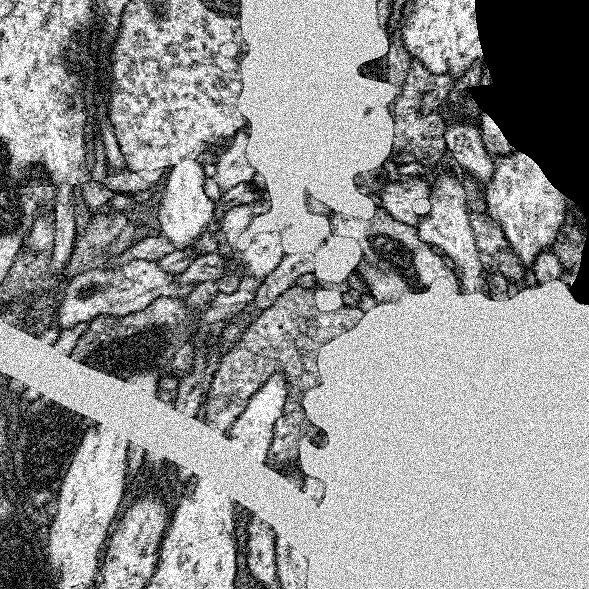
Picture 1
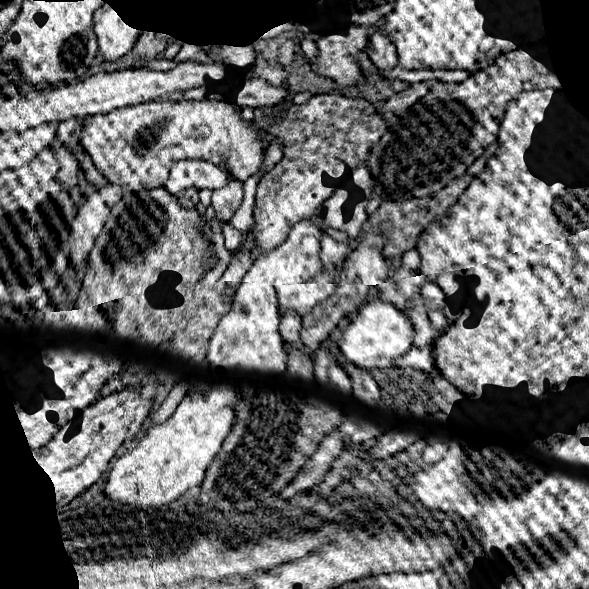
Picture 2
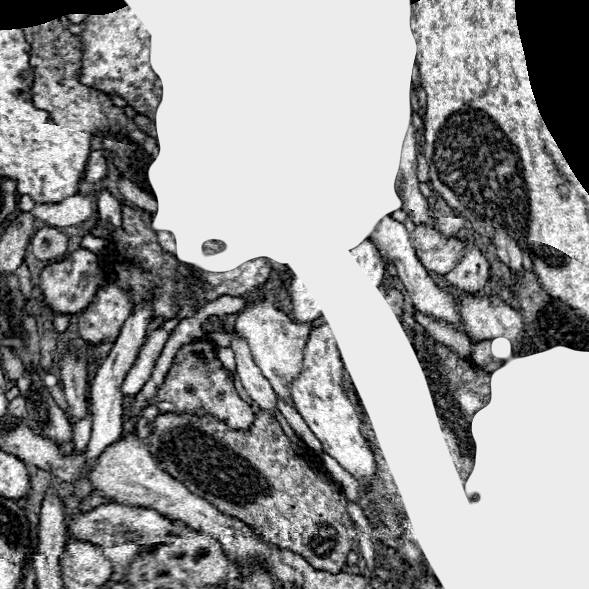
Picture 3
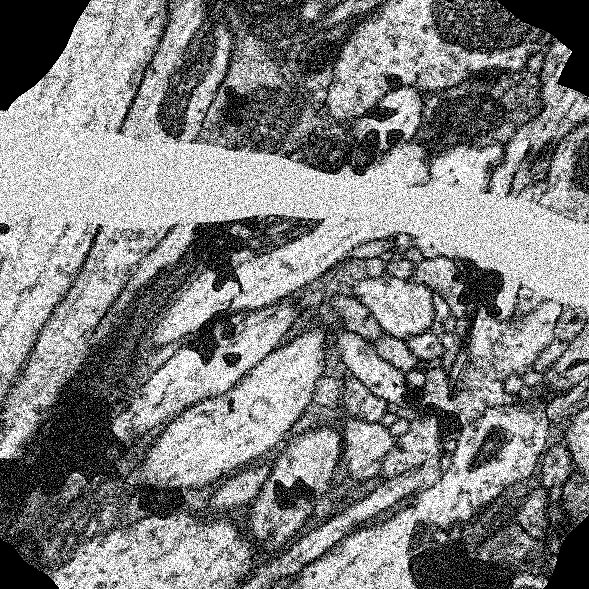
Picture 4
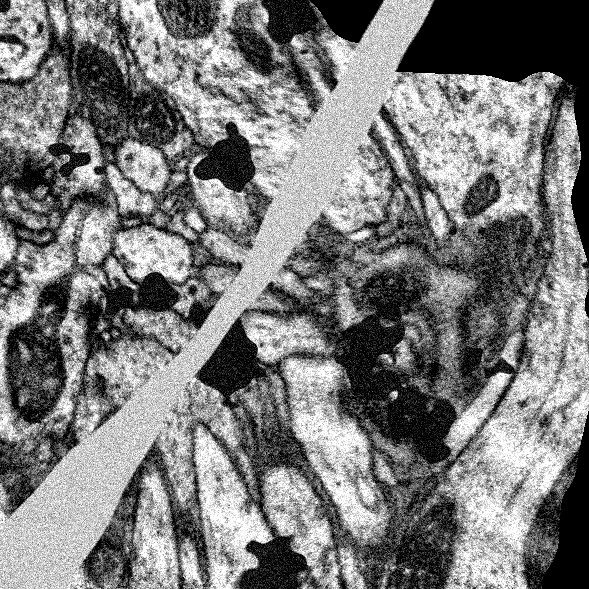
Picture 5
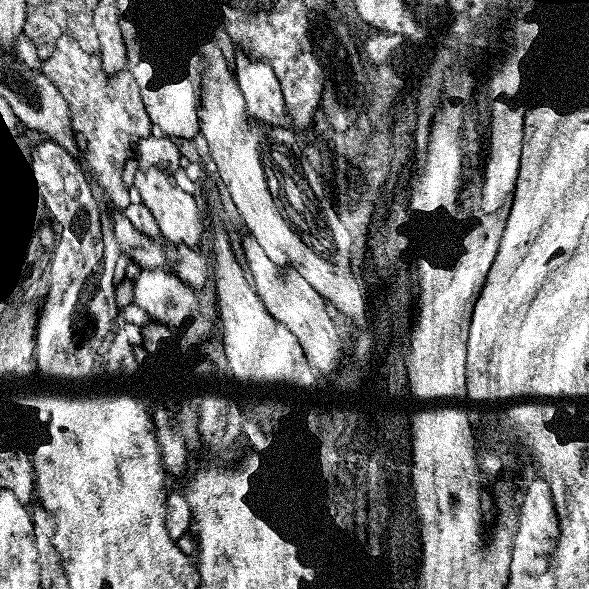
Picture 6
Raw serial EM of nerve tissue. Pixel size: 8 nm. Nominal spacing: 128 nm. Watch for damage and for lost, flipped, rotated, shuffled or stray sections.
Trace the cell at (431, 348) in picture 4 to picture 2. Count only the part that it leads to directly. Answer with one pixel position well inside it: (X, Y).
(244, 346)

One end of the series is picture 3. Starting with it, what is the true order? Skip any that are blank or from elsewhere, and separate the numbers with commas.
3, 2, 1, 5, 4, 6

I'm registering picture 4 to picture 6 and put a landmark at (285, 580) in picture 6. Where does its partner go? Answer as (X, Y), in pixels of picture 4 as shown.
(153, 578)

